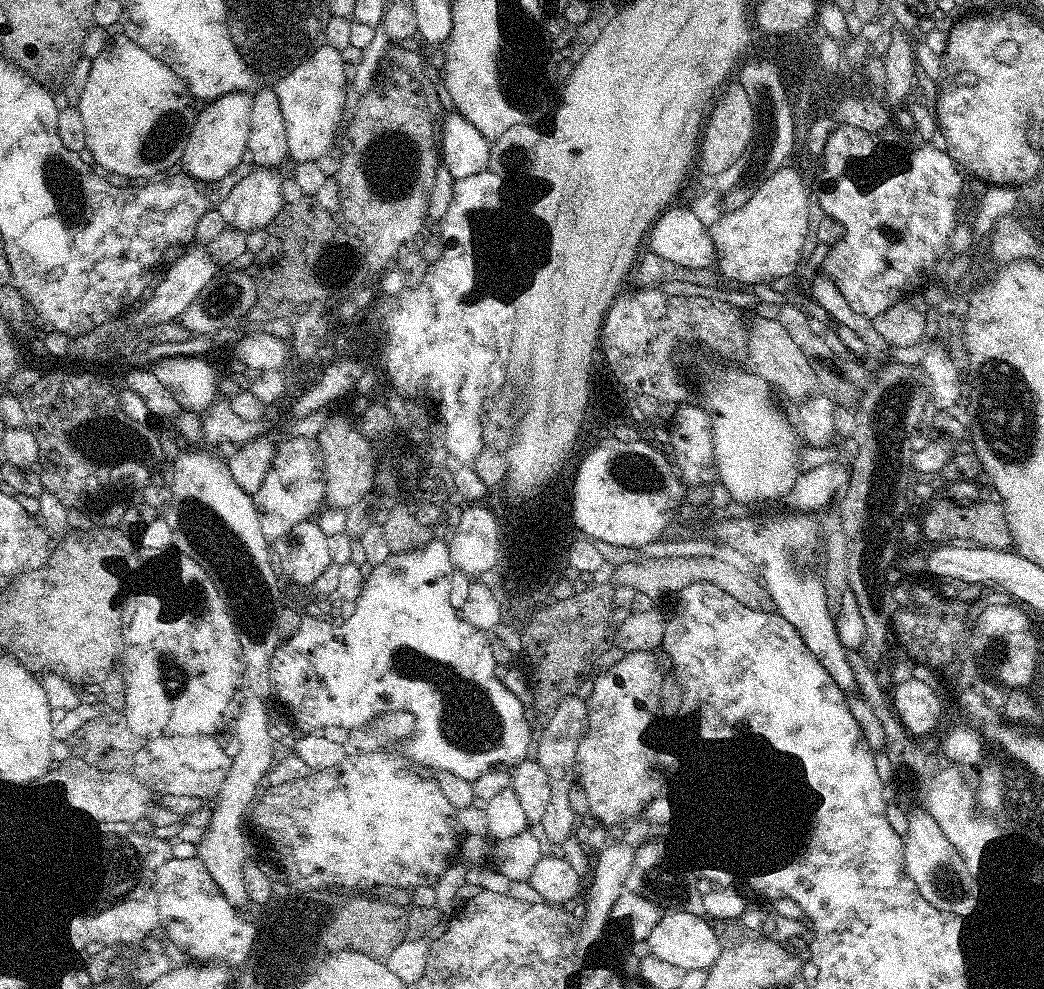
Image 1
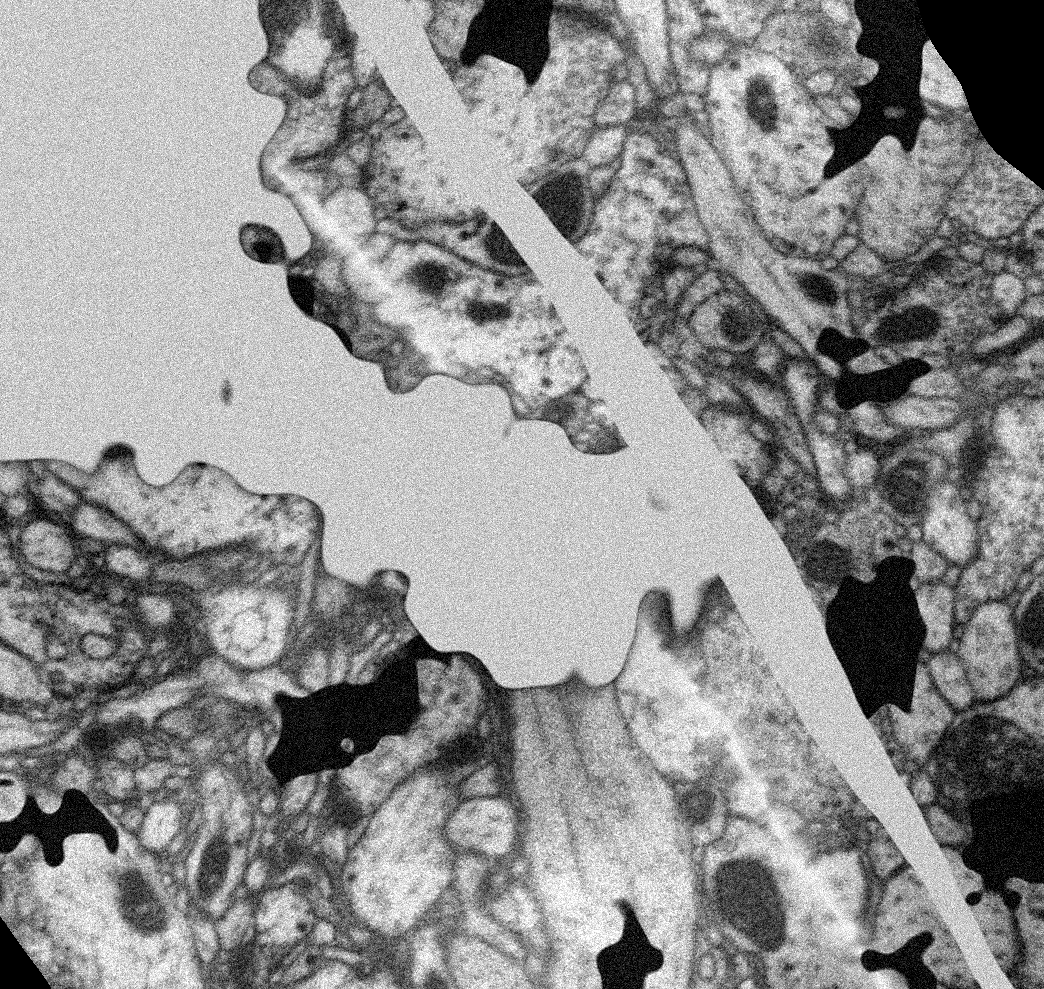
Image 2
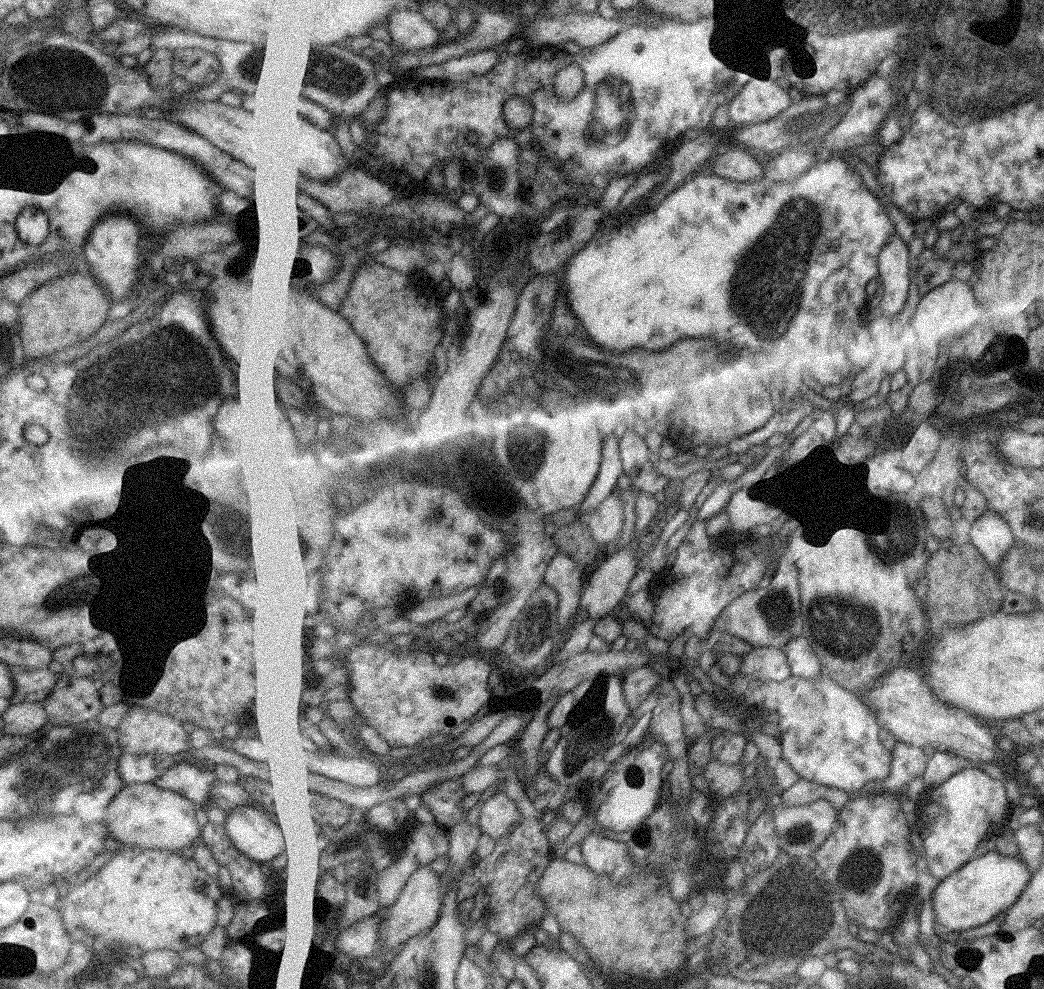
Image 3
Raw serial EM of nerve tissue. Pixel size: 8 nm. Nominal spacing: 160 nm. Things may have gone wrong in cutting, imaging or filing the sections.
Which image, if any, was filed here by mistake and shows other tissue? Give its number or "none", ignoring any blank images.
none

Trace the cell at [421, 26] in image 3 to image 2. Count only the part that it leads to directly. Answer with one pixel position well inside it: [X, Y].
[162, 821]

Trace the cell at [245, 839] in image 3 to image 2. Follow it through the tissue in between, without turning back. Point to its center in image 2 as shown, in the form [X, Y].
[946, 524]

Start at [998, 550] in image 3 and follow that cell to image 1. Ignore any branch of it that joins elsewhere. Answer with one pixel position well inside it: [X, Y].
[408, 962]

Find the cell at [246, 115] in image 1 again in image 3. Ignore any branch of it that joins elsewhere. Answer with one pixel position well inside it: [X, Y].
[145, 817]

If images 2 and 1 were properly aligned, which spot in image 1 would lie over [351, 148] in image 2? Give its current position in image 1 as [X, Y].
[477, 889]

